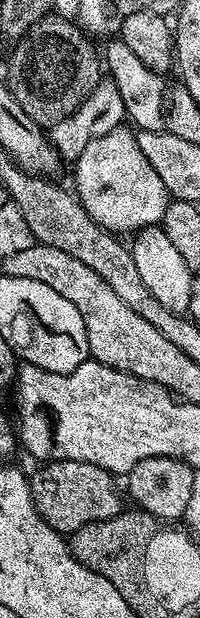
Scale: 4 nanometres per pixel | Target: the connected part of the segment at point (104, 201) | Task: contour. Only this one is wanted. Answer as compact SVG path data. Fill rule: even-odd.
M122 125L103 137L95 137L95 141L79 153L75 167L75 195L90 218L102 229L125 237L125 234L128 236L160 224L171 196L159 173L151 169L151 161L143 157L136 134L128 126Z

